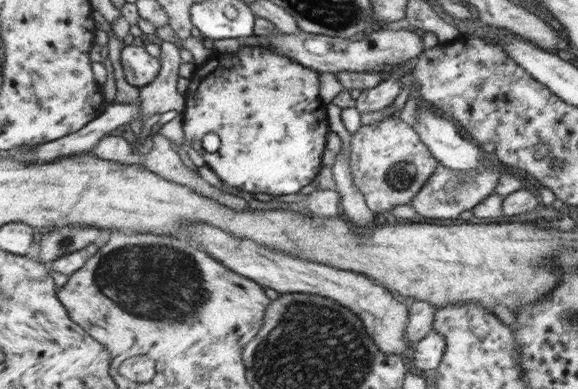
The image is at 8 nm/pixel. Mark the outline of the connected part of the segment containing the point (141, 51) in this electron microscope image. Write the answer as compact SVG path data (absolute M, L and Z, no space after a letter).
M127 45L121 50L126 80L138 88L146 87L160 74L162 62L150 56L143 46Z

